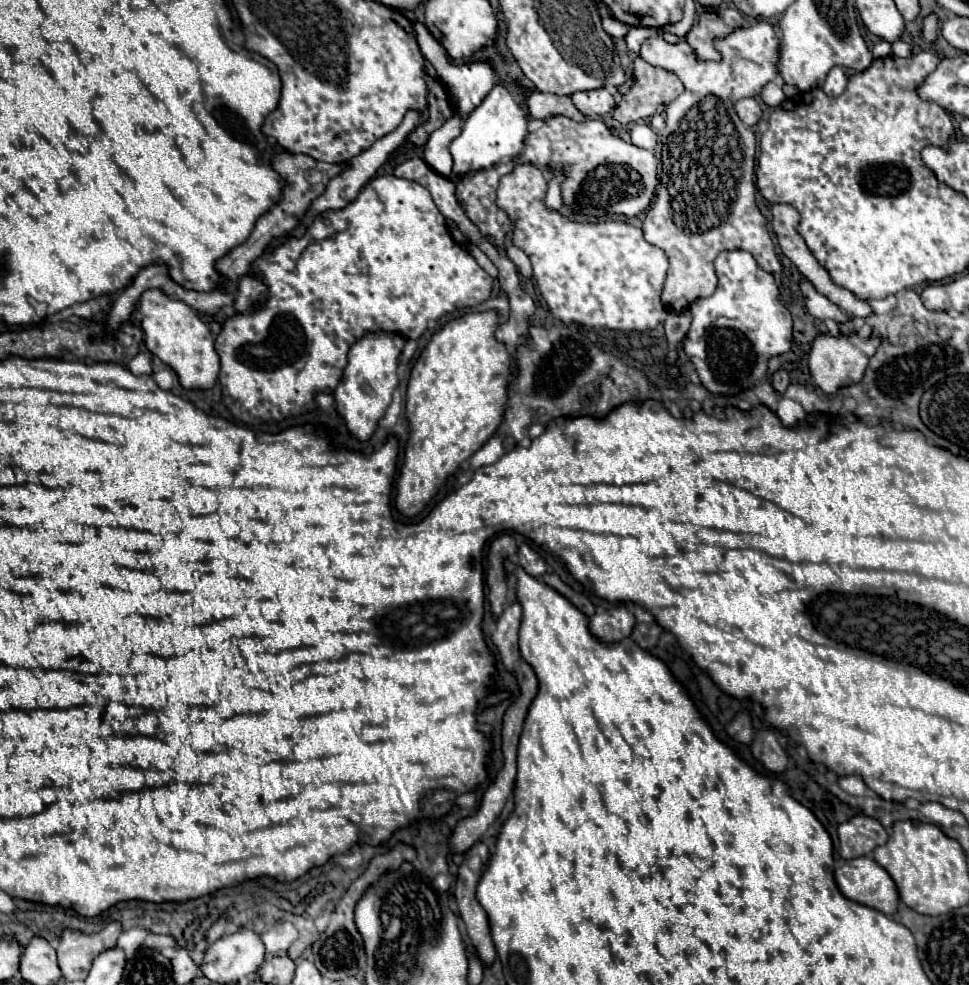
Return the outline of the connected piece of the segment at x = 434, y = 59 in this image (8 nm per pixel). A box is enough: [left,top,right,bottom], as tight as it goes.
[414,22,498,116]

